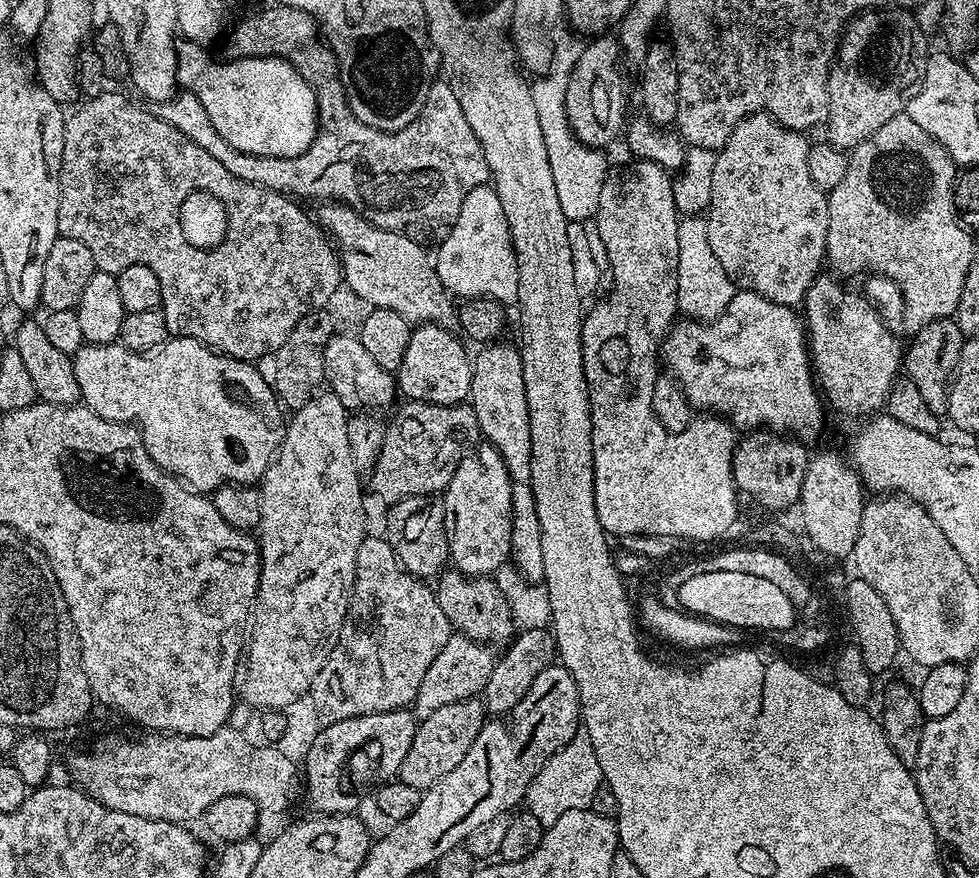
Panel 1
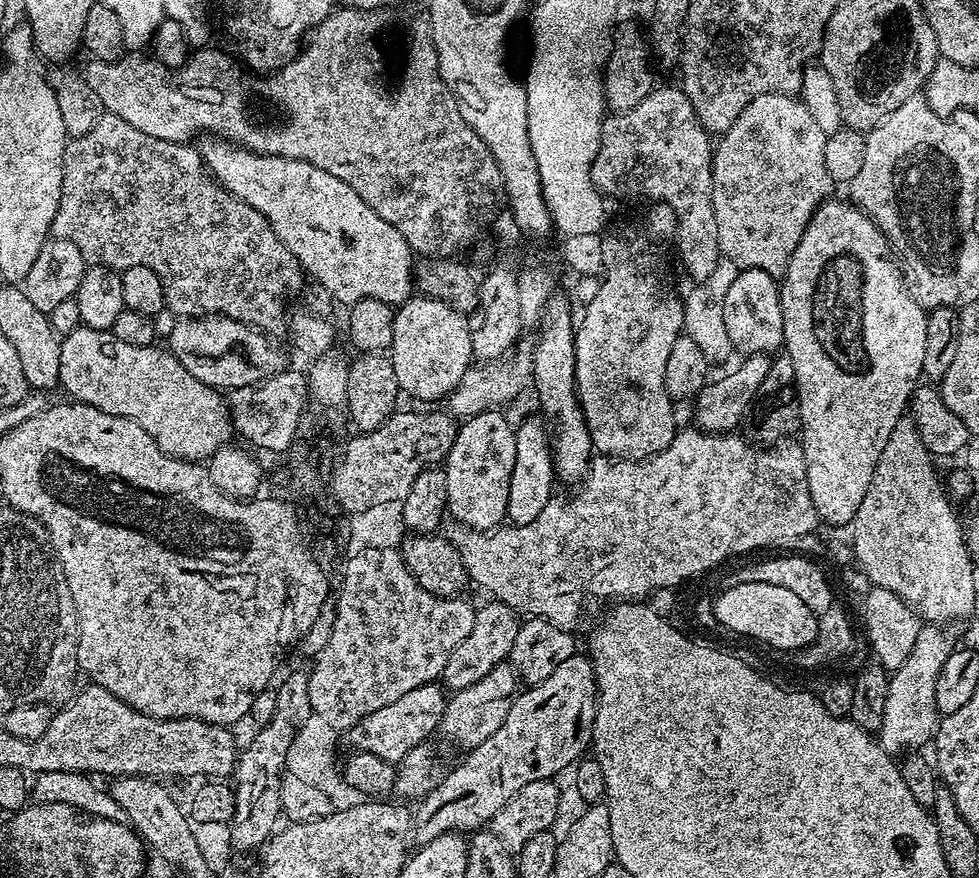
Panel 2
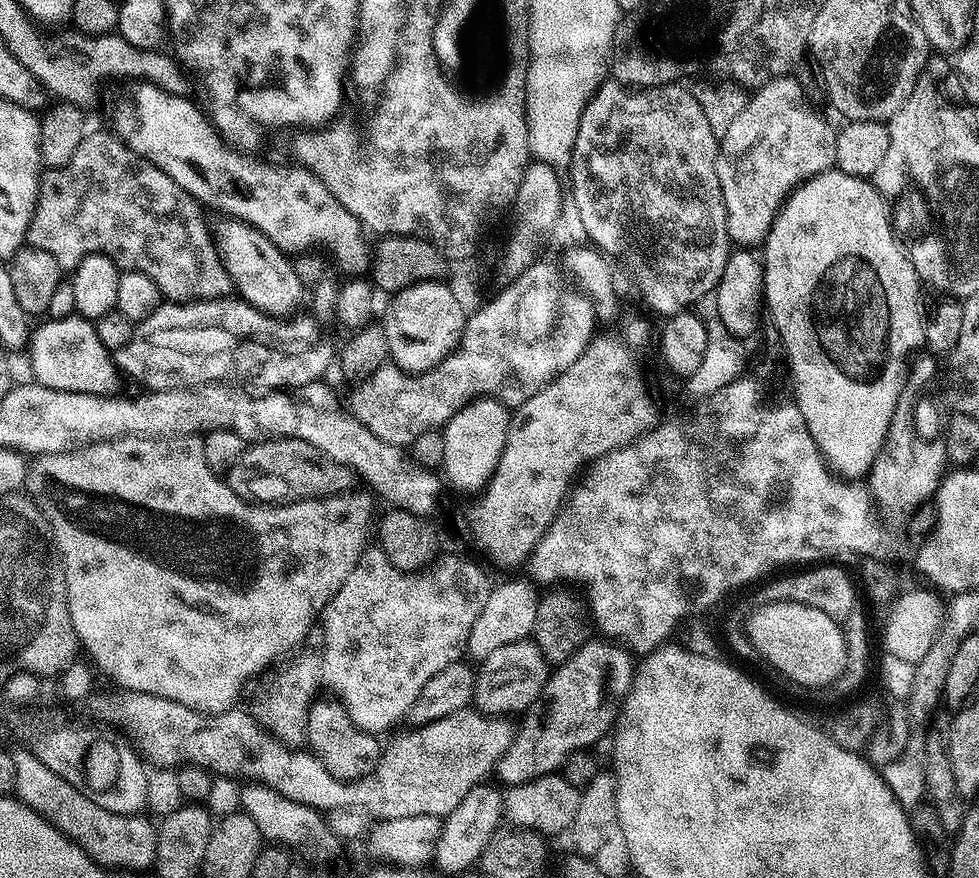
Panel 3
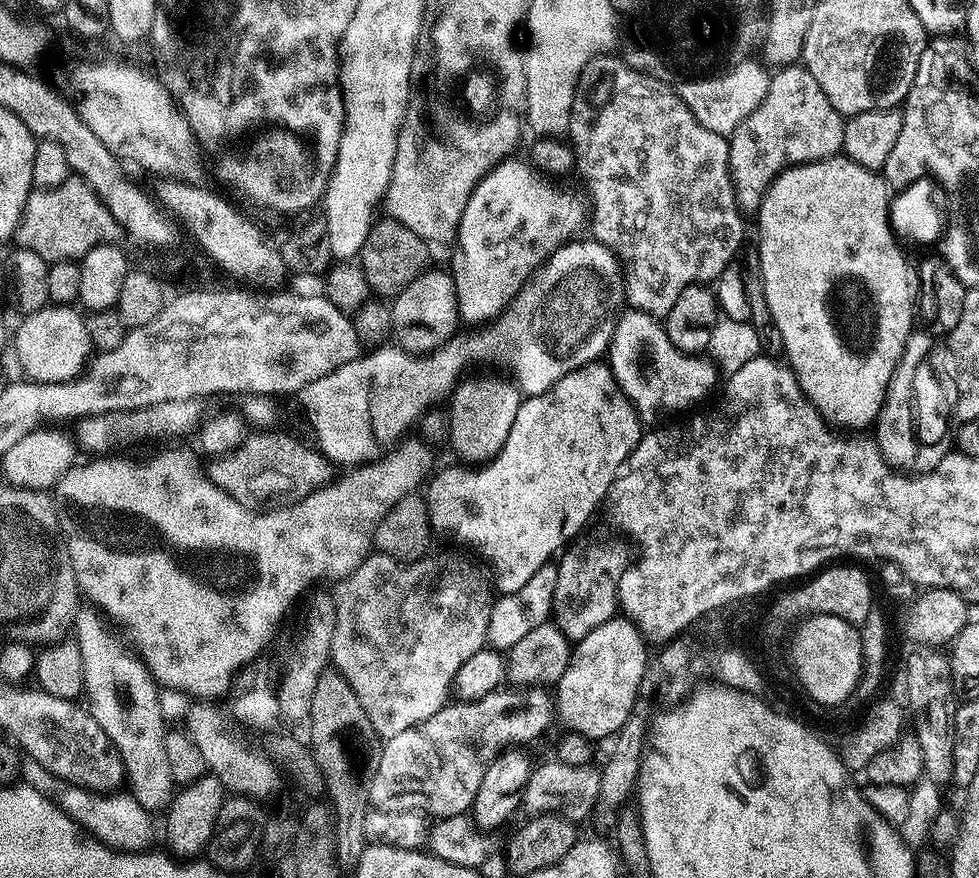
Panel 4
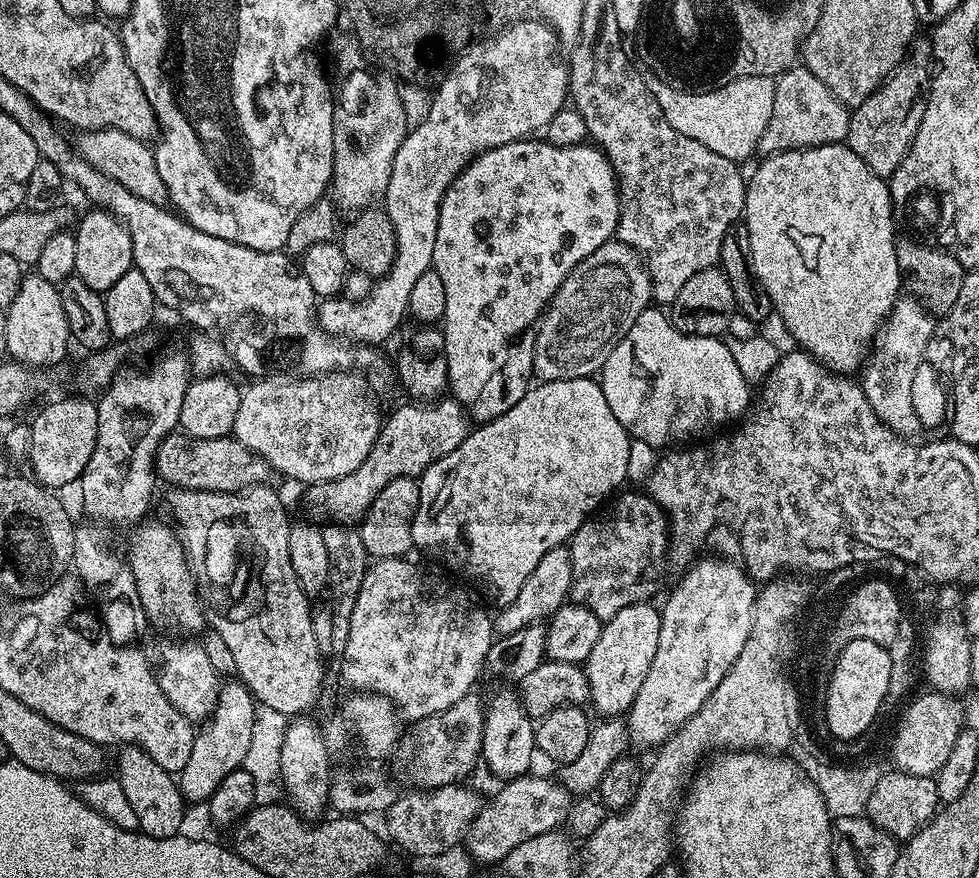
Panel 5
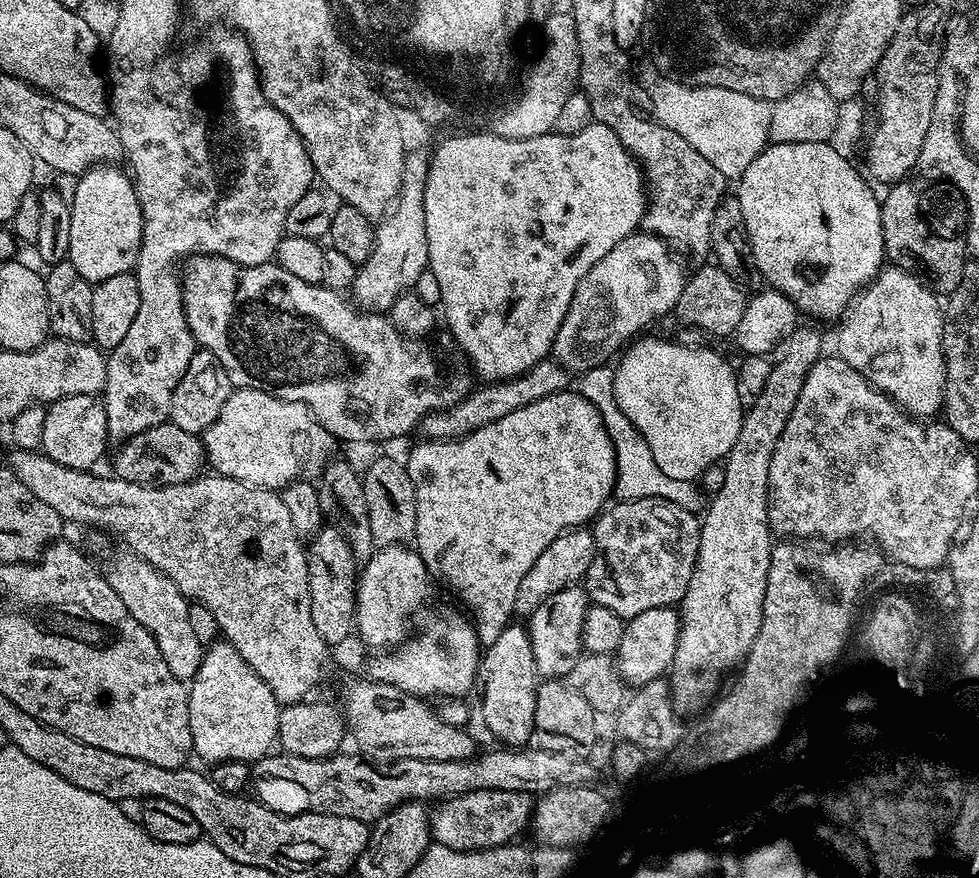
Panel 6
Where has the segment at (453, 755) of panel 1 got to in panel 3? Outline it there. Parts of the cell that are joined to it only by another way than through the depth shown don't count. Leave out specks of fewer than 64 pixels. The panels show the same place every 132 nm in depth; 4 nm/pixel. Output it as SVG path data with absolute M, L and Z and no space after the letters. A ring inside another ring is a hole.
M529 638L510 642L510 646L494 650L494 654L487 656L479 665L472 704L484 716L508 718L511 712L527 713L543 694L549 675L549 662L538 650L535 640Z

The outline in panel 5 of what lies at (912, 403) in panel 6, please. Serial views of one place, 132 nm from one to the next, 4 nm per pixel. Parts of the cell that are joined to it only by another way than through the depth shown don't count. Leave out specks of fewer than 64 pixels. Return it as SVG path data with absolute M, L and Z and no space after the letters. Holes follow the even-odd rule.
M897 299L888 319L884 321L884 327L876 334L874 351L862 368L862 387L876 417L899 436L912 438L916 415L912 412L912 403L908 401L908 387L914 371L914 361L920 359L920 348L924 348L934 334L934 317L919 300L904 299Z

